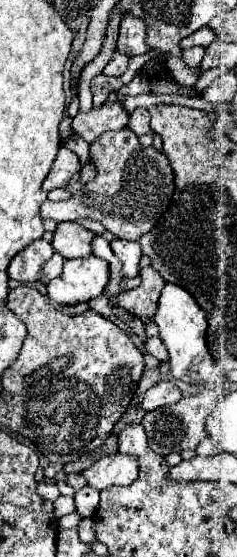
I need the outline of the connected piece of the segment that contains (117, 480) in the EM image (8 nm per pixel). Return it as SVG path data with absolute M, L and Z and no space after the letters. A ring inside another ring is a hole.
M106 454L90 468L84 470L84 478L96 490L106 490L110 486L128 486L134 478L138 478L140 464L138 458L128 454Z

